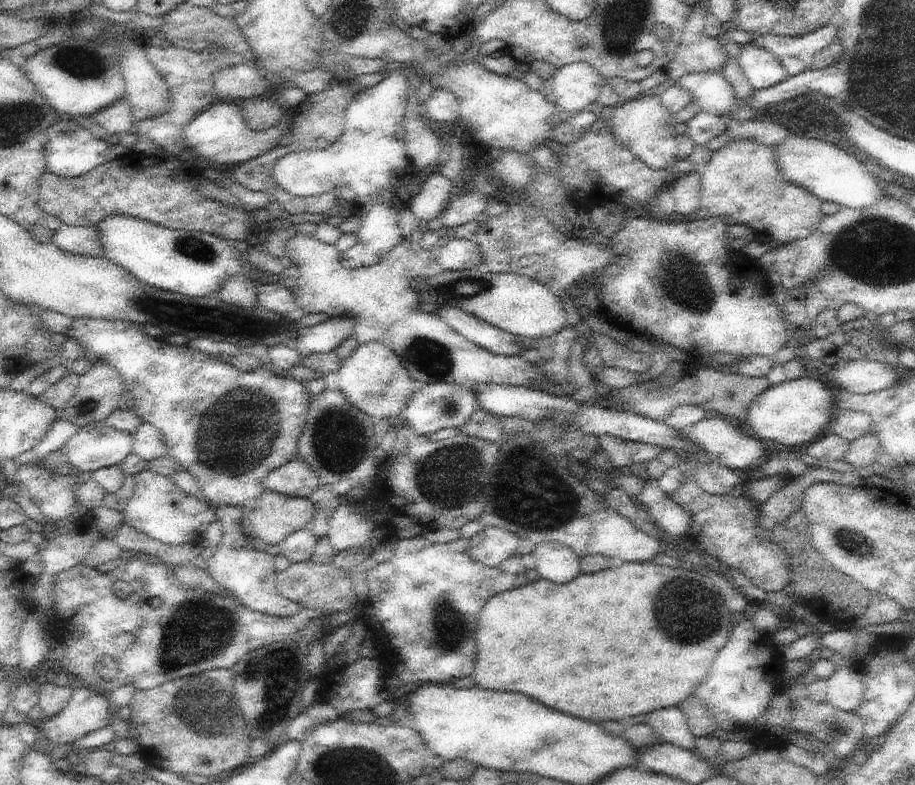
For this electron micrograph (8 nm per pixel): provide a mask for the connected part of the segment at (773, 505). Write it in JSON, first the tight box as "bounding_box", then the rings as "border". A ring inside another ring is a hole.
{"bounding_box":[759,467,867,530],"border":[[[814,467],[802,475],[793,476],[759,508],[761,527],[772,530],[776,524],[783,523],[793,512],[802,508],[805,489],[815,482],[822,481],[851,487],[859,487],[867,483],[867,479],[856,469],[840,472]]]}

